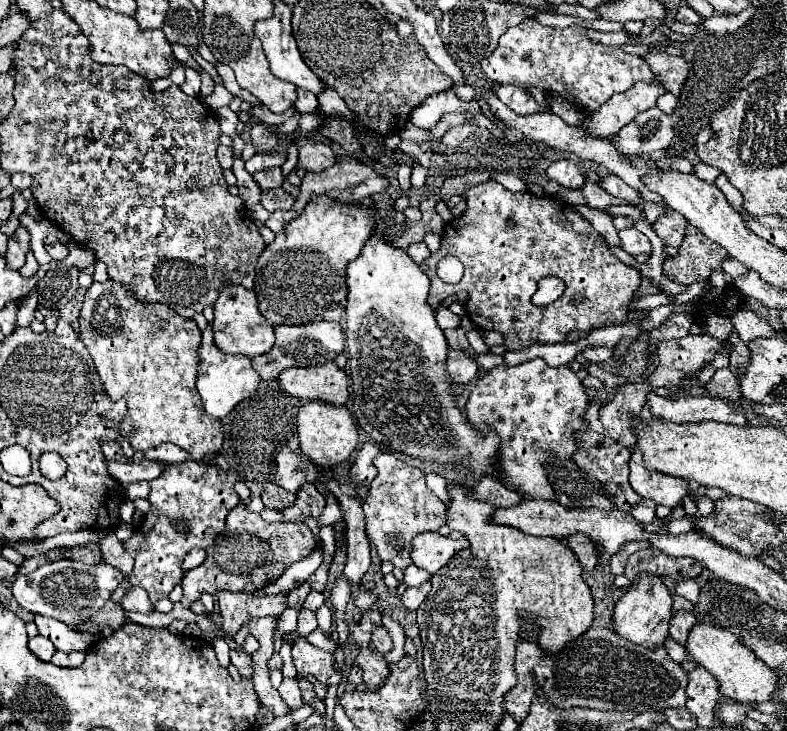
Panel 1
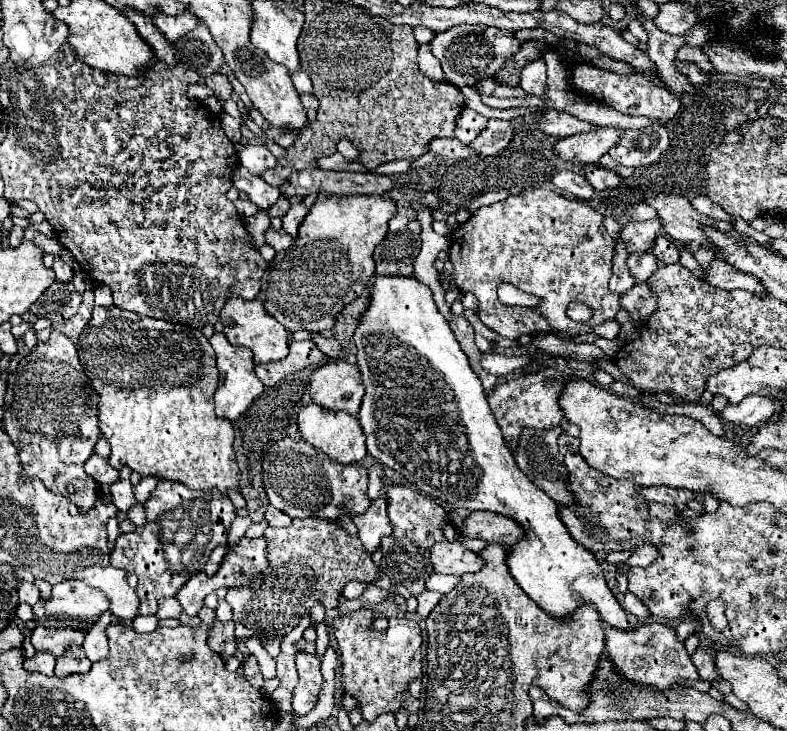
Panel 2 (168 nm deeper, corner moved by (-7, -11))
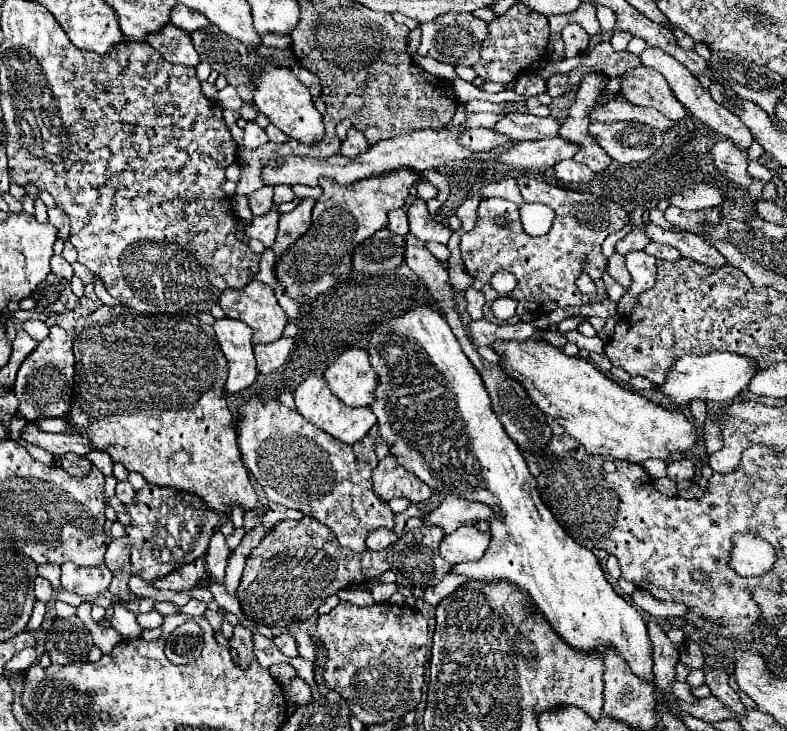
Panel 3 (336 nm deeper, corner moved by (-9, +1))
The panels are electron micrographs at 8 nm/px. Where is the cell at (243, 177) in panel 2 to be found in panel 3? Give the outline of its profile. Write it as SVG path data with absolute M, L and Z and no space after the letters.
M263 186L261 190L249 194L249 208L255 216L267 214L273 208L273 186Z

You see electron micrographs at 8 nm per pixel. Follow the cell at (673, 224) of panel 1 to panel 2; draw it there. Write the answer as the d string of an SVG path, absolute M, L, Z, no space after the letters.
M663 236L657 238L657 242L653 244L651 254L659 262L663 262L663 264L675 264L675 262L679 262L679 250L667 238L663 238Z

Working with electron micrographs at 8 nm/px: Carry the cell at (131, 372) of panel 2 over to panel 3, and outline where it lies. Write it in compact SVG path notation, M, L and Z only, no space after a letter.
M103 304L93 314L89 314L87 318L81 318L77 322L75 336L73 336L73 354L75 354L75 390L73 390L73 406L71 406L71 412L67 418L75 426L79 426L83 436L91 438L95 448L111 454L113 462L121 462L127 470L141 472L147 478L147 482L151 482L151 484L173 486L173 488L203 496L203 500L217 512L229 510L233 502L243 504L245 510L255 508L257 496L249 482L247 468L241 462L241 454L239 454L239 446L237 446L237 432L233 428L233 416L225 402L223 384L227 380L227 362L215 342L213 326L207 326L205 322L201 322L197 316L191 316L191 314L139 314L137 310L131 310L129 306L123 306L123 304L119 304L115 308L109 308Z

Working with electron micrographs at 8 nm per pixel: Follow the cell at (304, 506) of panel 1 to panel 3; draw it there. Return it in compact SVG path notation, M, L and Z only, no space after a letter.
M303 516L301 520L279 522L259 546L251 550L237 588L237 598L243 616L253 624L289 628L315 614L331 594L353 584L365 584L389 568L385 550L363 550L363 554L355 554L339 546L333 530L323 526L323 522Z

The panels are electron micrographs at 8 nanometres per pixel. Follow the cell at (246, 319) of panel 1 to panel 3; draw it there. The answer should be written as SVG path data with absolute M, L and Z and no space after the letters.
M253 280L243 290L237 290L237 288L225 290L221 294L219 304L221 304L227 318L241 320L241 322L245 322L245 324L249 324L253 328L253 344L271 344L271 342L279 340L281 334L283 334L283 328L287 324L287 314L279 306L273 288L259 282L259 280Z

